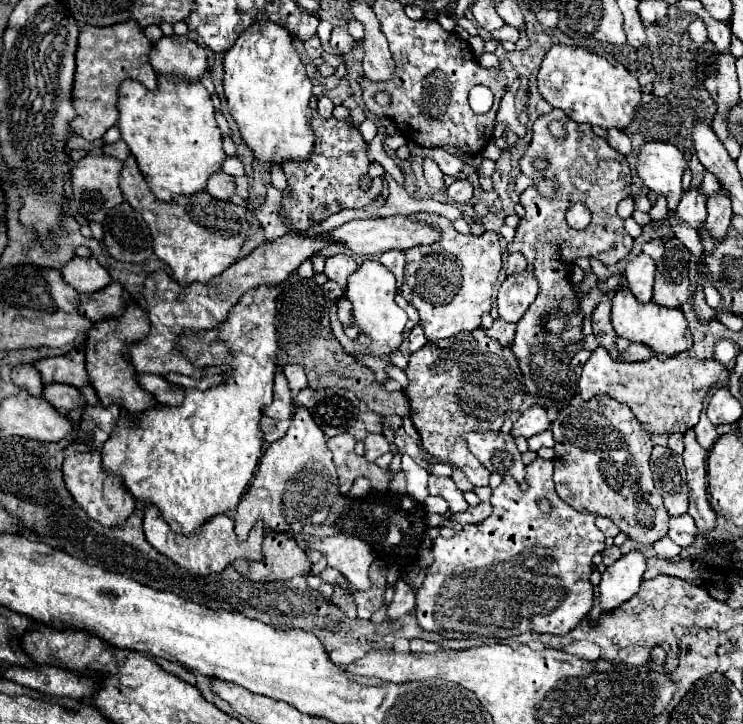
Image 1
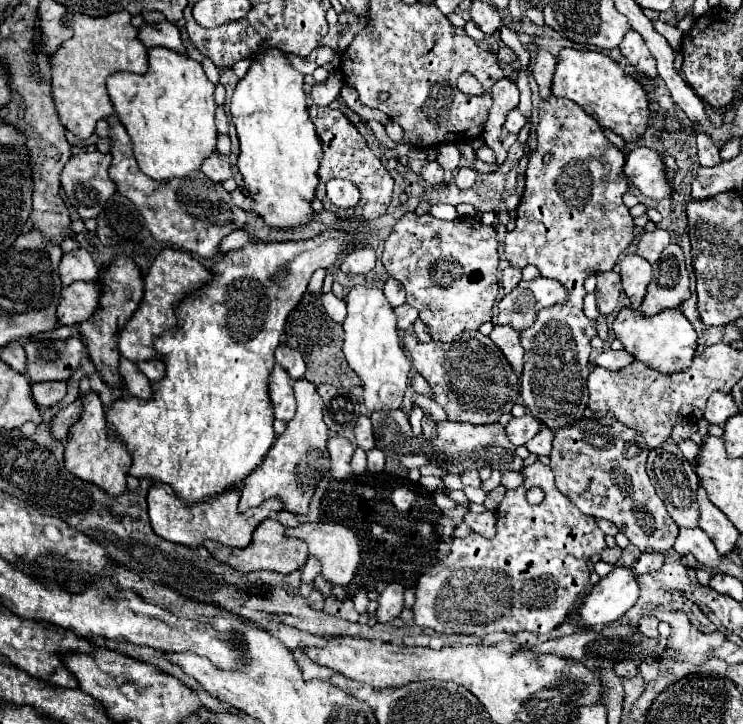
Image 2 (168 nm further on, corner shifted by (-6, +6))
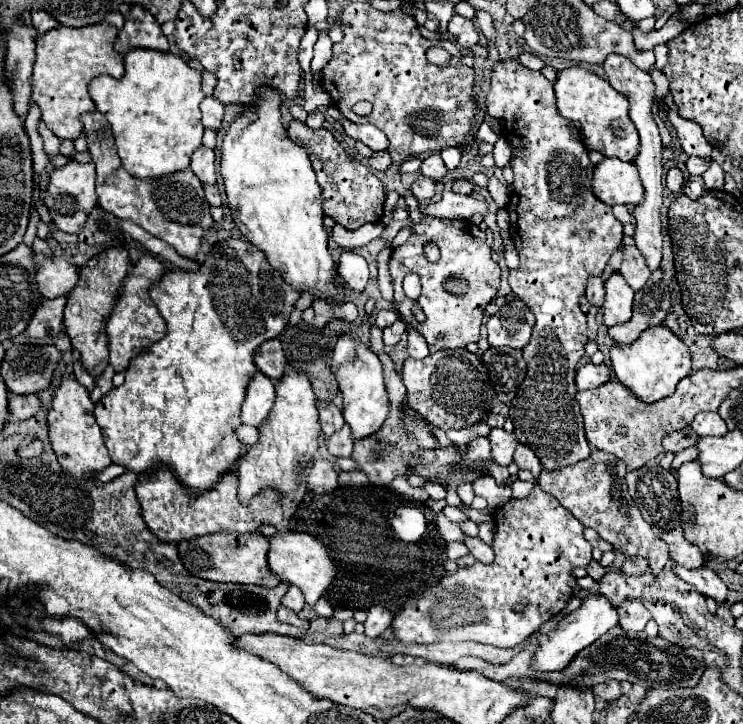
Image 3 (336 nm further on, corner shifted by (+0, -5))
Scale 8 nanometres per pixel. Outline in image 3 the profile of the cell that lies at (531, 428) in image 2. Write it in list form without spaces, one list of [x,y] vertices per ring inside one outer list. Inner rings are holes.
[[[492,429],[490,435],[488,435],[488,439],[490,439],[494,463],[498,463],[502,467],[508,467],[512,463],[514,449],[518,447],[516,437],[512,433],[506,433],[504,429]]]

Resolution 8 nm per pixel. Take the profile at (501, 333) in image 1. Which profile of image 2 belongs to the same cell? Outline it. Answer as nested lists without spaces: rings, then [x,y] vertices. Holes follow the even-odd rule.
[[[496,324],[490,338],[496,342],[496,346],[504,352],[504,356],[508,358],[508,362],[512,364],[512,368],[520,374],[522,372],[522,346],[520,346],[520,338],[518,332],[514,328],[506,328],[502,324]]]

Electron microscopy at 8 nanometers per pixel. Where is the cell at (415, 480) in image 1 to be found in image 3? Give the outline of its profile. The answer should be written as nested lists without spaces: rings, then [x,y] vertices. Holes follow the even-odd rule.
[[[443,511],[437,514],[436,528],[438,530],[438,533],[446,543],[454,541],[461,543],[464,542],[465,535],[460,527],[457,524],[451,522],[443,513]]]

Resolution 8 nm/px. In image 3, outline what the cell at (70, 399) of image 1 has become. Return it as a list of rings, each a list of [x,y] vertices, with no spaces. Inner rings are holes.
[[[10,393],[8,413],[16,419],[30,419],[40,409],[40,401],[36,395],[14,395]]]

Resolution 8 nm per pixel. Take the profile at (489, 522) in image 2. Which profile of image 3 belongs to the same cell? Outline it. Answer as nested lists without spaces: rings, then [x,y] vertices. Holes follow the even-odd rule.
[[[468,537],[468,539],[466,539],[466,547],[470,549],[470,553],[474,555],[476,561],[480,561],[480,563],[492,563],[494,551],[492,551],[492,547],[486,545],[482,539],[478,539],[478,537],[472,539],[472,537]]]

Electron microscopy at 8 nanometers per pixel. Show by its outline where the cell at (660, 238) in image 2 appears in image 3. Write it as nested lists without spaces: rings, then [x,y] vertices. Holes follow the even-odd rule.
[[[634,245],[624,247],[620,275],[626,279],[626,283],[630,283],[630,287],[634,291],[640,291],[644,287],[644,283],[648,281],[648,277],[650,277],[650,271],[644,263],[644,257],[640,255],[640,251]]]

